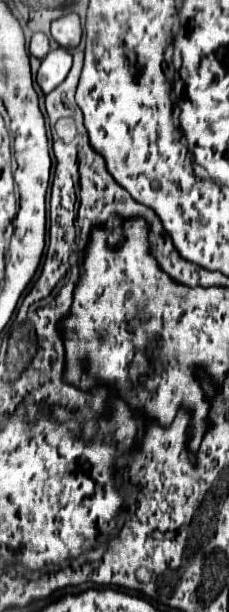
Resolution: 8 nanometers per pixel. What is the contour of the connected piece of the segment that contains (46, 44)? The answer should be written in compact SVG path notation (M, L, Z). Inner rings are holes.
M36 32L30 40L30 54L36 56L36 58L44 58L46 54L50 52L50 40L46 34L42 32Z

